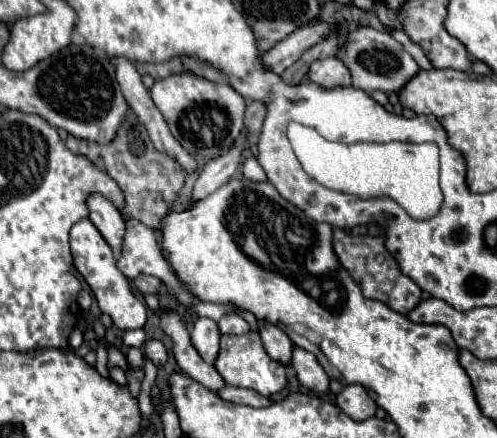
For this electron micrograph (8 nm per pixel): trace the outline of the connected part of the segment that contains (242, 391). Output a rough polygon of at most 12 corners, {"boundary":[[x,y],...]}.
{"boundary":[[225,386],[217,396],[233,404],[253,408],[269,406],[271,400],[255,390]]}

